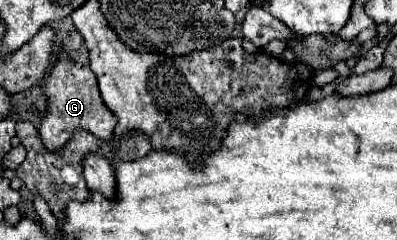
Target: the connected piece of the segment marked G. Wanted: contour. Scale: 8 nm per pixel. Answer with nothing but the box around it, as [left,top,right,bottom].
[40,32,118,152]

